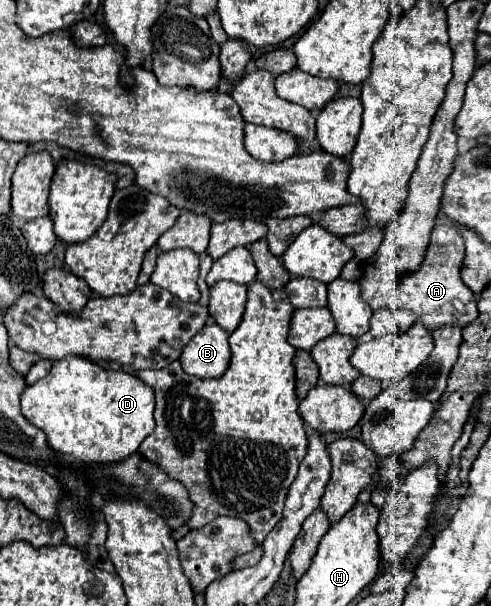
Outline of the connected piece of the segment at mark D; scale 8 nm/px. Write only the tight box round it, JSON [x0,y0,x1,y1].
[21,356,155,470]

